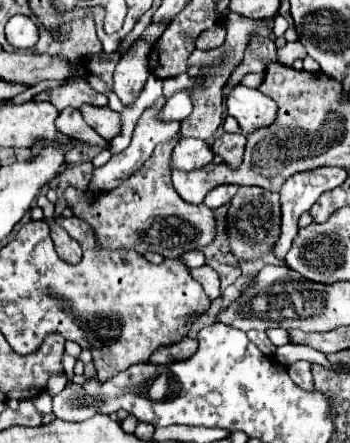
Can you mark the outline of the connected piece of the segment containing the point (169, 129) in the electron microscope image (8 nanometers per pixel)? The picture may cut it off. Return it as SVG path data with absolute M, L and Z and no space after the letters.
M164 97L158 99L156 105L150 107L150 109L146 109L146 113L140 117L140 121L138 121L138 125L136 125L136 129L134 129L132 143L130 143L122 153L112 155L112 159L110 159L104 167L94 169L94 177L92 177L92 181L90 181L88 191L100 193L100 191L118 187L118 185L122 183L122 179L130 177L134 171L138 171L138 169L144 165L144 161L152 155L152 151L154 151L154 147L156 147L158 143L166 143L166 141L176 141L176 139L180 139L180 123L160 123L158 119L152 119L152 115L156 115L156 107L160 107L162 101L164 101Z

